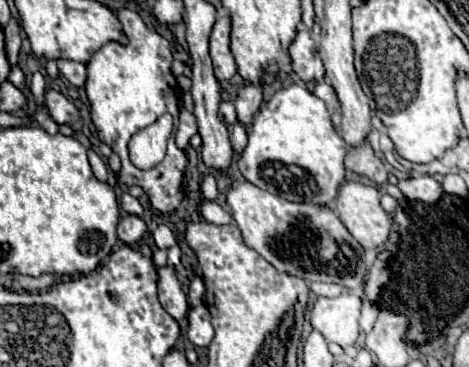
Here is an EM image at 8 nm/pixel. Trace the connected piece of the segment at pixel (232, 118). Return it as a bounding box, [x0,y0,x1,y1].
[219,102,237,126]

